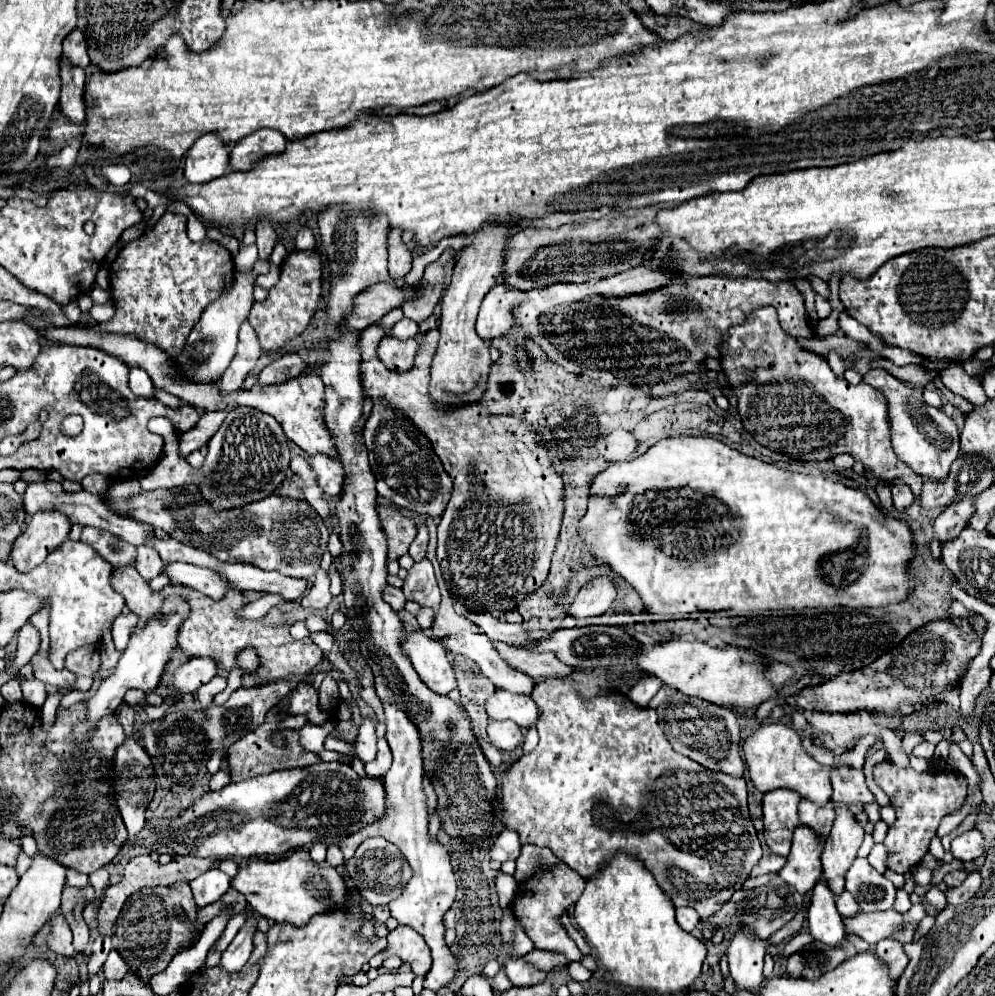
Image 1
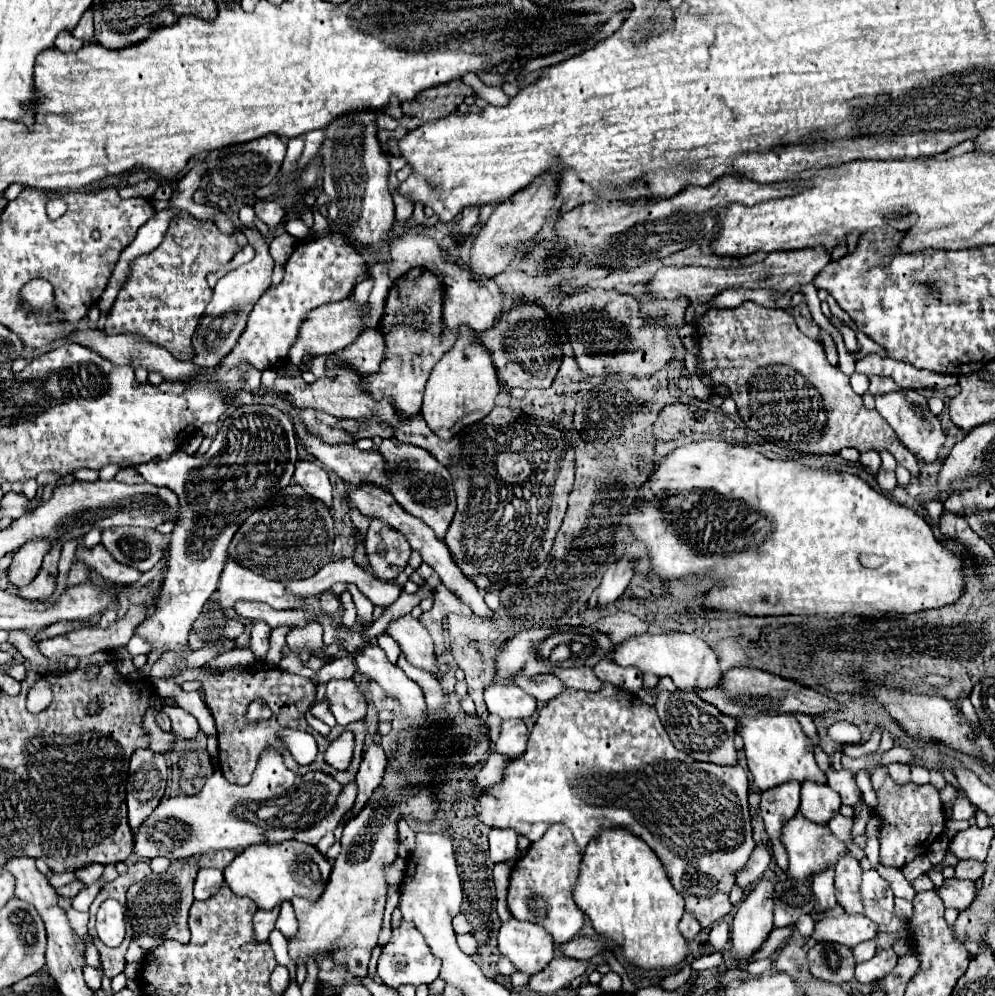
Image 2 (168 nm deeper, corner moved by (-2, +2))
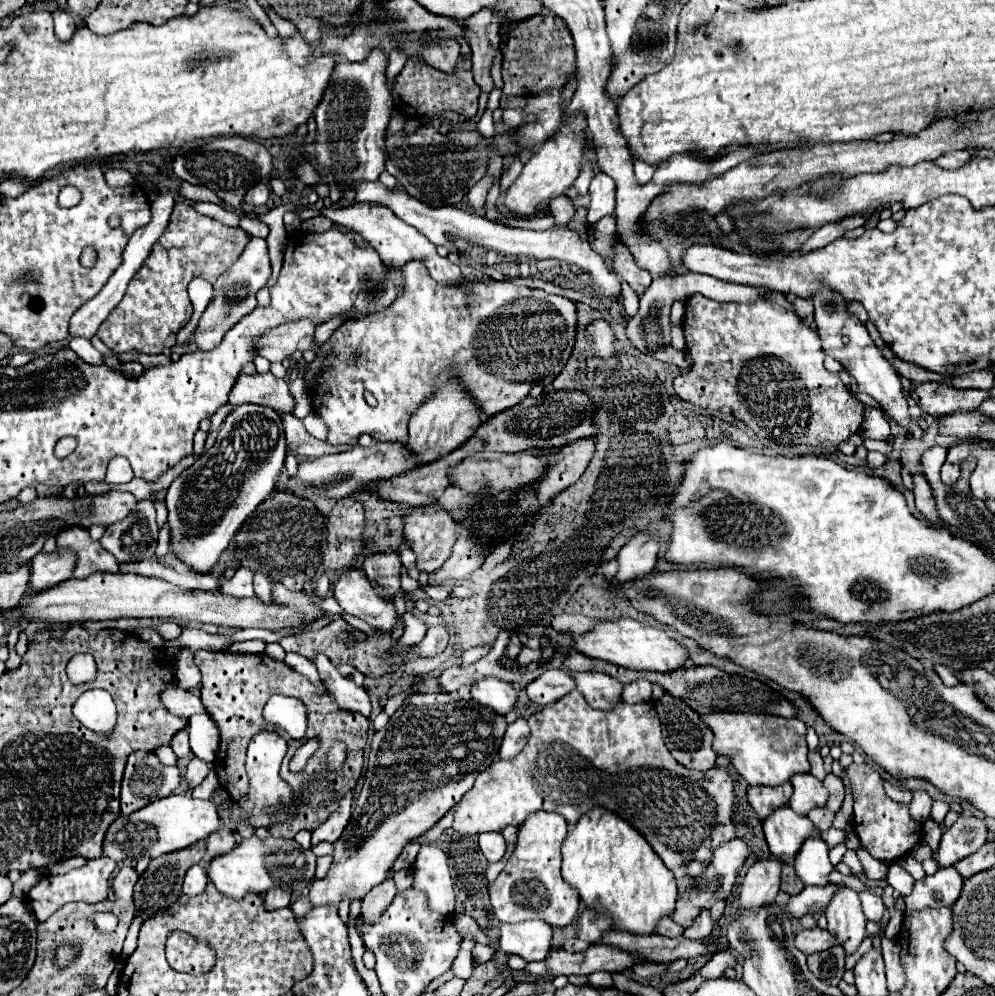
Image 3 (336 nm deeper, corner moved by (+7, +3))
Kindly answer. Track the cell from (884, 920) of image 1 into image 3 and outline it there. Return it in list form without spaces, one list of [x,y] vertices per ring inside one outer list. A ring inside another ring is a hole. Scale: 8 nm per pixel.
[[[812,927],[812,929],[804,929],[796,935],[794,939],[796,943],[796,949],[802,951],[804,955],[810,955],[810,953],[820,953],[828,947],[834,947],[838,941],[834,935],[830,935],[826,929],[818,929],[818,927]]]

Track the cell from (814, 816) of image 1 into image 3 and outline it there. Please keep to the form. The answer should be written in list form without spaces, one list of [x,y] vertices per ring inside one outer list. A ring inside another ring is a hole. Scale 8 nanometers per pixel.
[[[798,773],[790,779],[794,793],[790,797],[790,807],[800,813],[800,815],[808,815],[810,809],[814,807],[824,807],[826,799],[828,799],[828,791],[822,785],[822,781],[818,781],[812,773]]]

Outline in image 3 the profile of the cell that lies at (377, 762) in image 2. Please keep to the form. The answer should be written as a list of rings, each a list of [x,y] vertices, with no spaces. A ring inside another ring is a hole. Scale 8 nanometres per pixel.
[[[346,793],[344,797],[340,797],[338,809],[328,817],[326,823],[322,823],[322,825],[312,833],[312,847],[318,845],[318,843],[324,843],[324,841],[334,843],[334,841],[342,835],[342,831],[344,831],[348,819],[350,819],[350,805],[352,805],[352,799],[354,799],[352,793]]]

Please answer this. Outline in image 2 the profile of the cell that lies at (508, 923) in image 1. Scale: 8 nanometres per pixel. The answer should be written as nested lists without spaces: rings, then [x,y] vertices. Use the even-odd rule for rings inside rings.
[[[509,918],[499,930],[499,952],[523,974],[537,974],[553,960],[553,940],[537,924]]]

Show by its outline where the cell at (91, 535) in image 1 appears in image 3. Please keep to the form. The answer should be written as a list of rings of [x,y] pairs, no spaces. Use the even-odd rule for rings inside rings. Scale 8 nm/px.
[[[144,499],[136,505],[136,517],[126,517],[112,523],[104,537],[100,539],[102,547],[110,551],[118,563],[134,563],[150,559],[156,551],[158,541],[158,523],[154,503]]]

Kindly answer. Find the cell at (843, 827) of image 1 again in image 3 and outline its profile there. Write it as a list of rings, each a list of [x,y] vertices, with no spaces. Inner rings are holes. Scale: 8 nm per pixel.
[[[848,887],[840,889],[824,915],[828,919],[828,931],[840,939],[838,945],[844,947],[844,953],[856,953],[862,939],[866,937],[866,917],[862,913],[858,893]]]

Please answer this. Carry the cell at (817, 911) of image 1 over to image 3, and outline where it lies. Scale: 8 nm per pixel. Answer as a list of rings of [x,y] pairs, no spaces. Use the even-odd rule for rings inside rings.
[[[812,835],[812,839],[804,843],[800,855],[796,855],[794,867],[796,867],[798,877],[806,885],[826,885],[828,883],[828,873],[834,869],[828,859],[828,851],[830,849],[826,841],[822,837],[816,839],[816,835]]]

